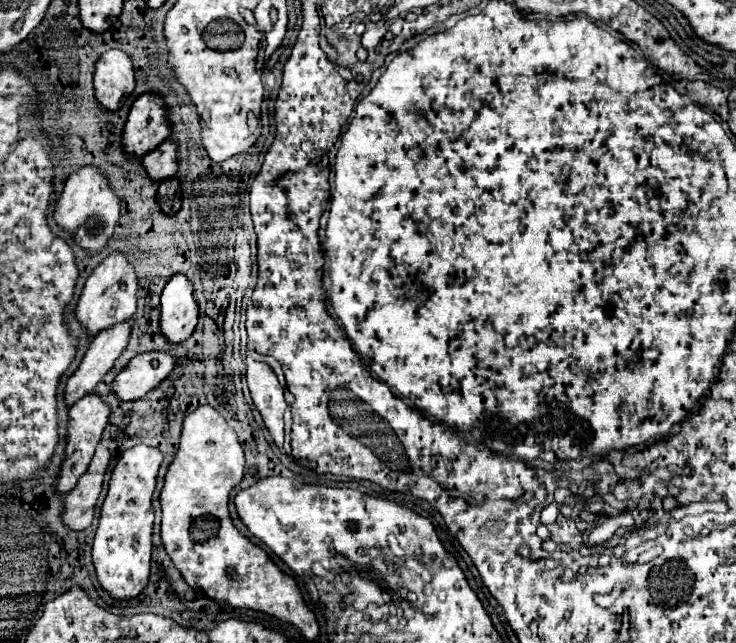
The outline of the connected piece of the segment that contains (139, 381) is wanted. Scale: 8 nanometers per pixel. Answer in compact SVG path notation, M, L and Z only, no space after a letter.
M148 351L144 355L136 355L136 359L132 359L116 377L112 389L124 401L140 399L158 387L176 365L178 357L168 355L168 351Z

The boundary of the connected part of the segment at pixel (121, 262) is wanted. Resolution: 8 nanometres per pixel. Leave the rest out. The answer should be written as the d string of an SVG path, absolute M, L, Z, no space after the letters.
M112 251L108 257L104 257L100 261L100 265L86 279L80 301L76 305L76 317L82 325L88 327L90 335L94 337L98 331L102 331L114 323L126 321L134 315L136 293L138 293L138 277L136 277L132 263L128 261L128 257L124 253Z

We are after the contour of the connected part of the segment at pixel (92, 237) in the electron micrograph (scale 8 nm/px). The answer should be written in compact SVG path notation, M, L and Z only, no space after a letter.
M86 165L68 175L64 191L56 203L54 219L58 221L60 227L64 227L74 237L74 241L80 247L84 247L92 253L98 253L114 233L114 225L118 221L120 207L122 207L122 203L120 203L118 195L112 191L108 177L102 171L98 171L98 167Z

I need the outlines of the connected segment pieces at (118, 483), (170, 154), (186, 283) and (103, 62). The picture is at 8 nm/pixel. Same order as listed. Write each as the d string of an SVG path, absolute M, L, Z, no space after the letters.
M134 445L132 449L120 455L112 477L110 489L102 503L100 523L96 529L92 559L100 585L114 599L132 599L148 583L150 575L150 557L152 557L152 493L156 487L156 475L162 465L164 455L150 445Z
M168 137L168 141L160 143L152 151L148 151L148 155L142 157L142 165L146 167L148 175L154 181L174 177L178 171L178 143L176 143L176 139Z
M174 273L162 291L160 329L174 343L190 337L198 323L198 303L192 281L184 273Z
M110 49L96 61L94 89L96 99L104 109L116 111L134 91L134 67L130 55L120 49Z

